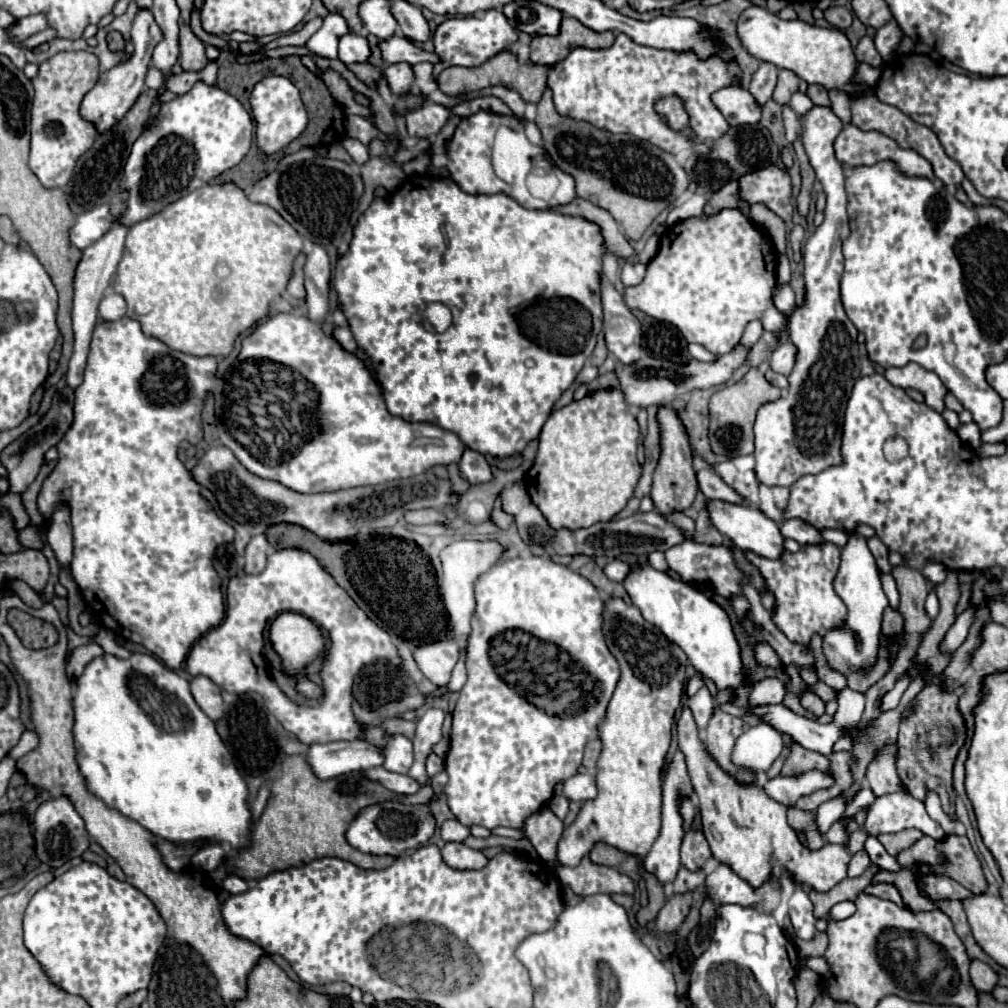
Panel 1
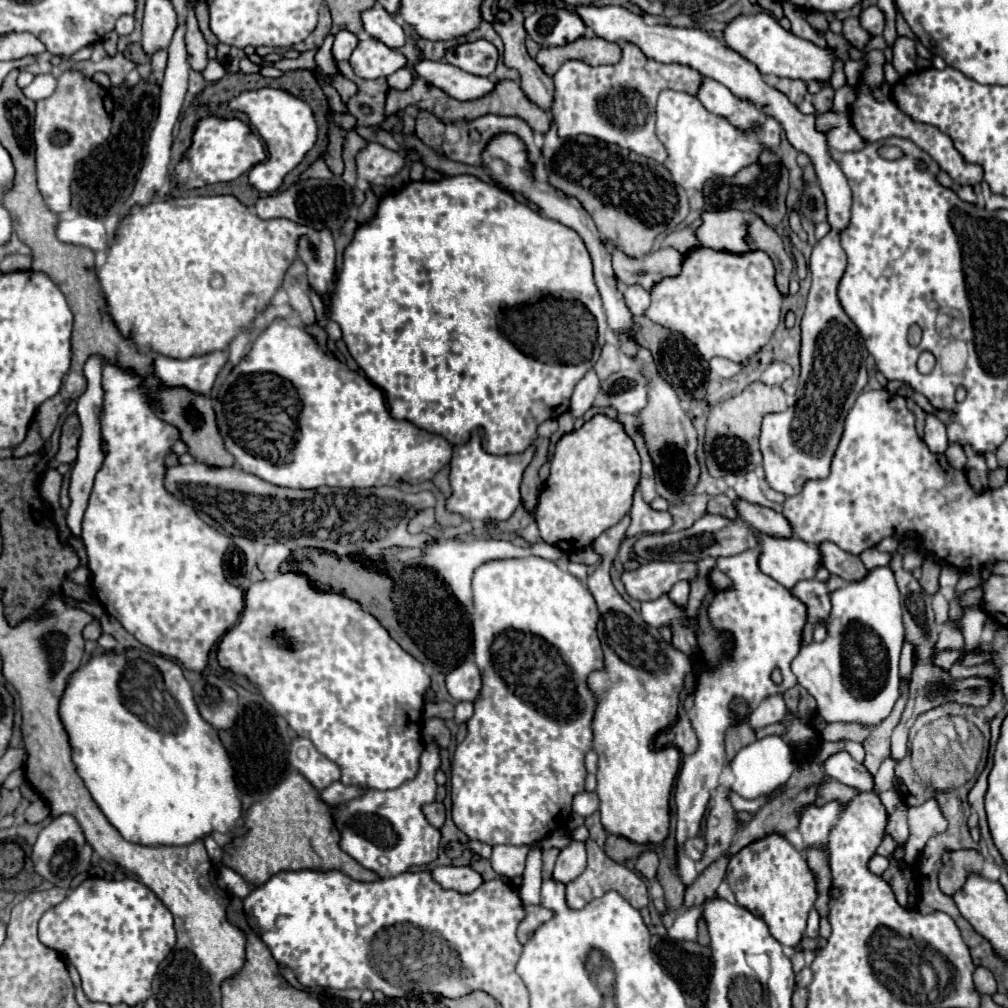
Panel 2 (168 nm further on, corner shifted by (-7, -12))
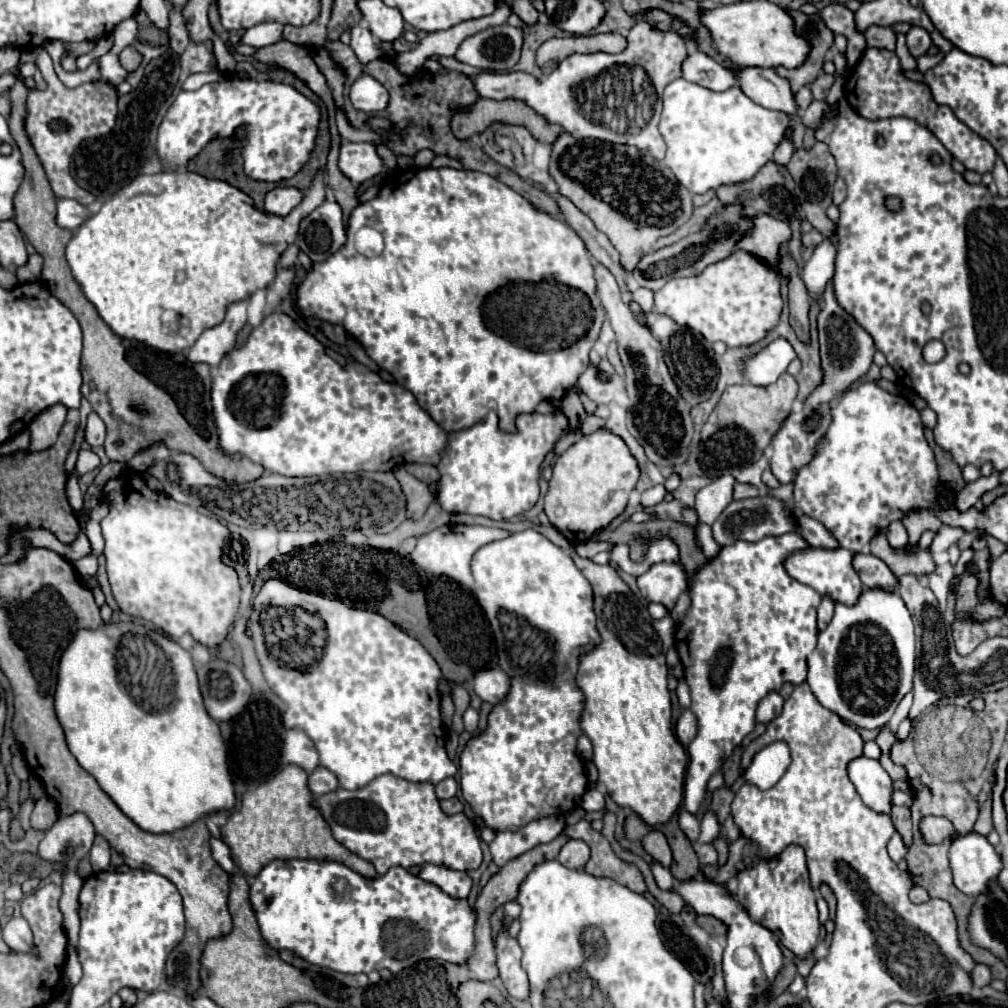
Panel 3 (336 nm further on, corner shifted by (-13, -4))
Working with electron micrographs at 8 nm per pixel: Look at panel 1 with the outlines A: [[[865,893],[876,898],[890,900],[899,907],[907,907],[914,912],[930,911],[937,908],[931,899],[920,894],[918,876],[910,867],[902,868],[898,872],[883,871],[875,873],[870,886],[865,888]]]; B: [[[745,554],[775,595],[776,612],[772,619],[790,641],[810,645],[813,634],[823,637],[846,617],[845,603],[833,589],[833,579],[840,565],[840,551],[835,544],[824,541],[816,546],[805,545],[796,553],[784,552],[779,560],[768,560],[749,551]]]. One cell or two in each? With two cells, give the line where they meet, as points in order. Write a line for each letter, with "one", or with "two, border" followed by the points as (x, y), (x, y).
A: two, border (872, 883), (876, 881), (892, 883), (898, 889), (904, 906)
B: one

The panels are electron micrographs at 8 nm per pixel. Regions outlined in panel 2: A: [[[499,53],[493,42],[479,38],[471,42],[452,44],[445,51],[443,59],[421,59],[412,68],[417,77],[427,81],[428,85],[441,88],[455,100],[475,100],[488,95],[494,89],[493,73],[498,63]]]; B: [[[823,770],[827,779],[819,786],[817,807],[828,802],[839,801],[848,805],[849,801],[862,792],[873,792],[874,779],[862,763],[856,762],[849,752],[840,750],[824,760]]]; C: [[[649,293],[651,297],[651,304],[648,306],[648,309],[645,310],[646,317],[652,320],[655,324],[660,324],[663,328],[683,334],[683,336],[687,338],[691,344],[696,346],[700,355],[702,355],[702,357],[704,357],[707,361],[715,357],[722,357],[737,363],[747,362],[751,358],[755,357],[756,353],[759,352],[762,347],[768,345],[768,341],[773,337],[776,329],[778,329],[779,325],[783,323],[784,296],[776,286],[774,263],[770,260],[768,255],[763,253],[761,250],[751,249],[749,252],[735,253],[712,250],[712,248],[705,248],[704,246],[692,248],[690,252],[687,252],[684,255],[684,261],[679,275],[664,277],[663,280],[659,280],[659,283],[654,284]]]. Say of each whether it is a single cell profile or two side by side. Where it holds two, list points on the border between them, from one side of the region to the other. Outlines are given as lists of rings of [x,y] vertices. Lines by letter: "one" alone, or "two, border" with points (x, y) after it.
A: two, border (443, 59), (475, 75), (490, 76), (492, 78)
B: two, border (827, 777), (837, 779), (854, 787), (859, 792)
C: one

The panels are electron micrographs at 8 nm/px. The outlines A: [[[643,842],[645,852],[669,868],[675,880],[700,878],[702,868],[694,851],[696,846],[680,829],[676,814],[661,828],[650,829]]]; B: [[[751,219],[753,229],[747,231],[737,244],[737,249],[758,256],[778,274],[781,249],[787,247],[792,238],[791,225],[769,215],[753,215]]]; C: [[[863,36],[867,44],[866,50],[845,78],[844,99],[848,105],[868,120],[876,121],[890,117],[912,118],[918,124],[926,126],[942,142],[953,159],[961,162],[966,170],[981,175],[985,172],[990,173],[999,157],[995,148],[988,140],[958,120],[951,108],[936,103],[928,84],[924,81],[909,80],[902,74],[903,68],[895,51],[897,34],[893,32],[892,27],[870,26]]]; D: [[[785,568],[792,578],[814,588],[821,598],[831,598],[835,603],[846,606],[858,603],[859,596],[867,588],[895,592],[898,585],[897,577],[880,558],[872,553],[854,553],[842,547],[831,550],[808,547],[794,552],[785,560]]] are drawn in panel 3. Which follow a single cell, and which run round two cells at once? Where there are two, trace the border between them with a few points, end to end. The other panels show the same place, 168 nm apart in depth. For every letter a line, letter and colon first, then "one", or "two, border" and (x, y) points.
A: two, border (661, 827), (672, 855), (669, 867)
B: one
C: two, border (867, 47), (881, 47), (894, 51)
D: two, border (855, 553), (852, 558), (852, 564), (865, 588)

